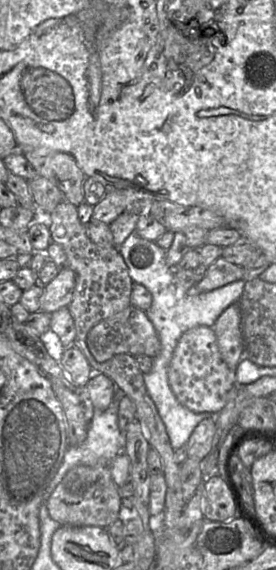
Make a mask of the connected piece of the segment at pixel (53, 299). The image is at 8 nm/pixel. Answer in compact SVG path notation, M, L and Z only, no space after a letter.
M68 266L62 267L57 276L43 287L40 297L40 311L51 314L67 307L75 288L75 273Z

